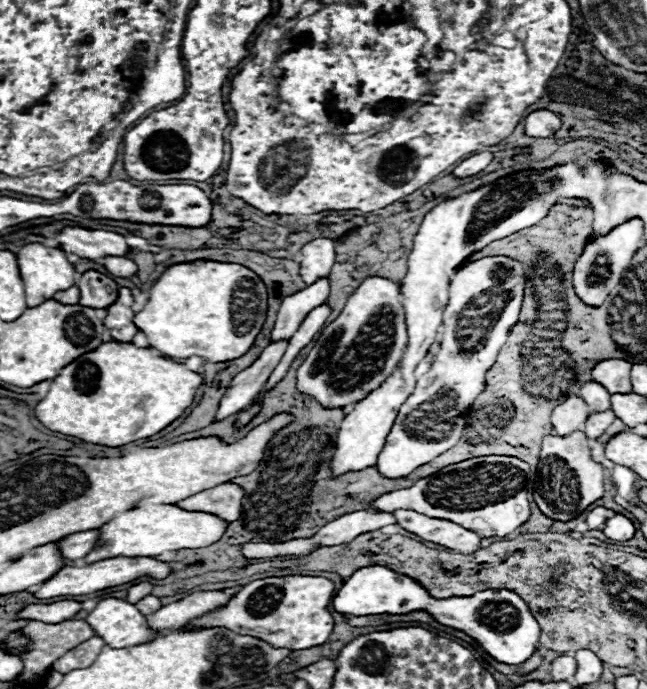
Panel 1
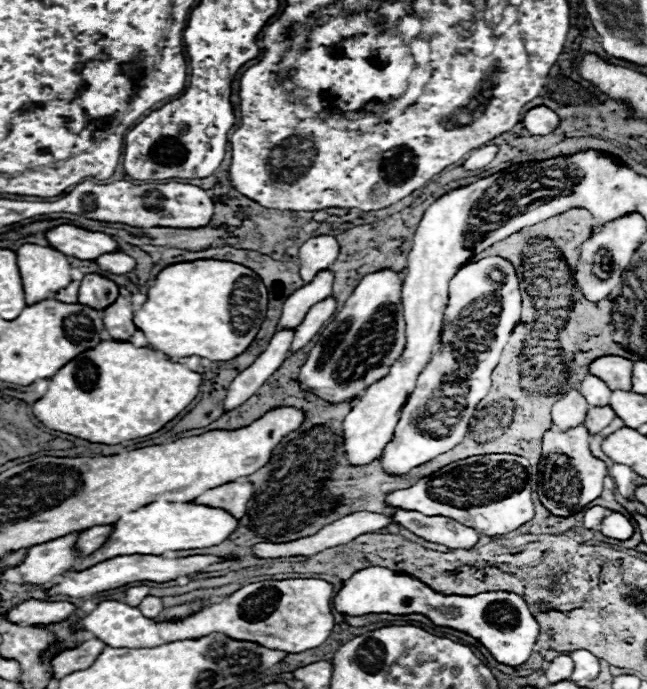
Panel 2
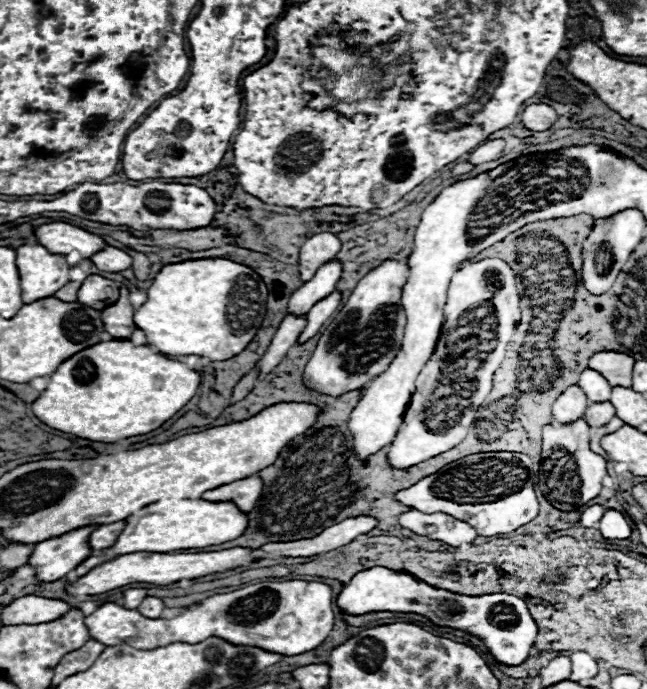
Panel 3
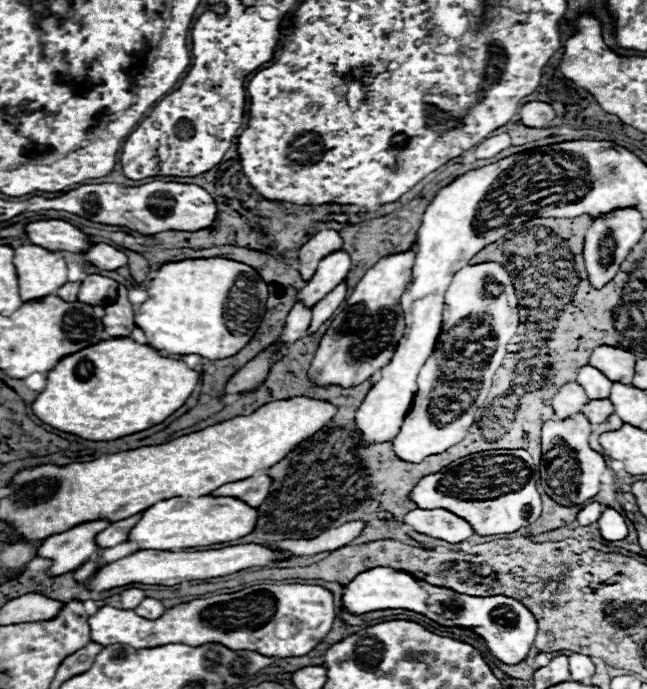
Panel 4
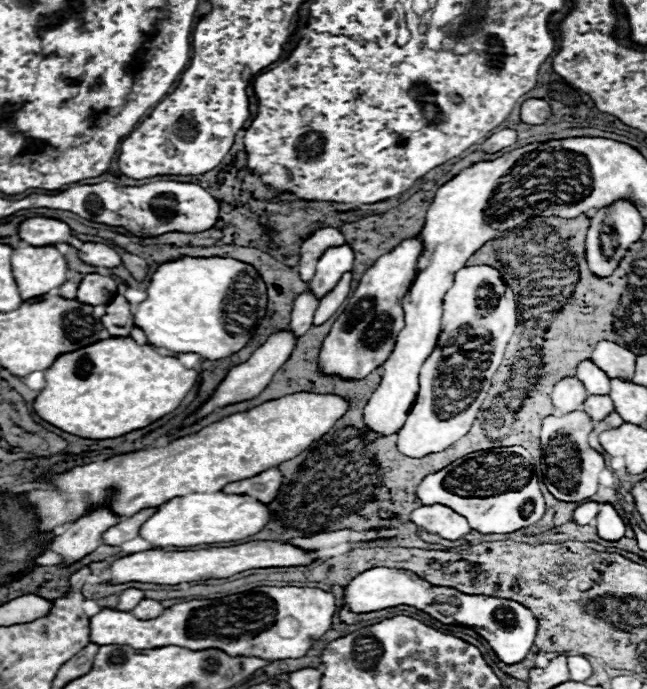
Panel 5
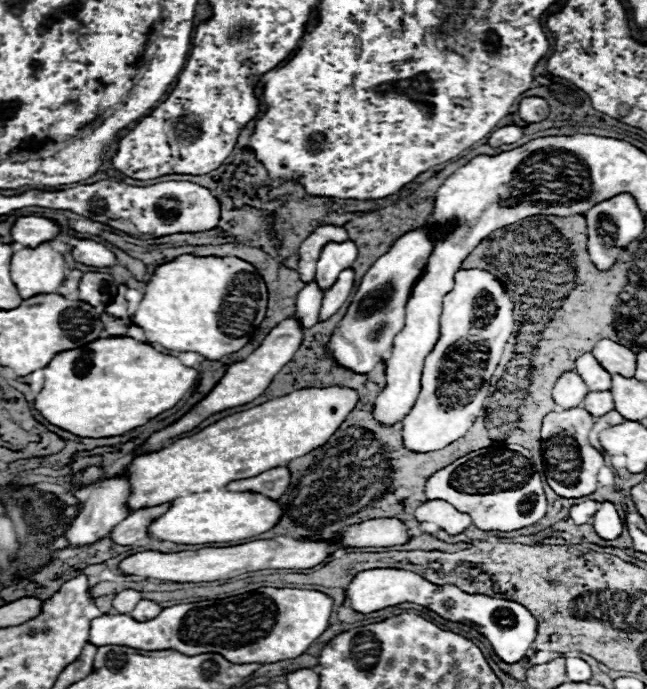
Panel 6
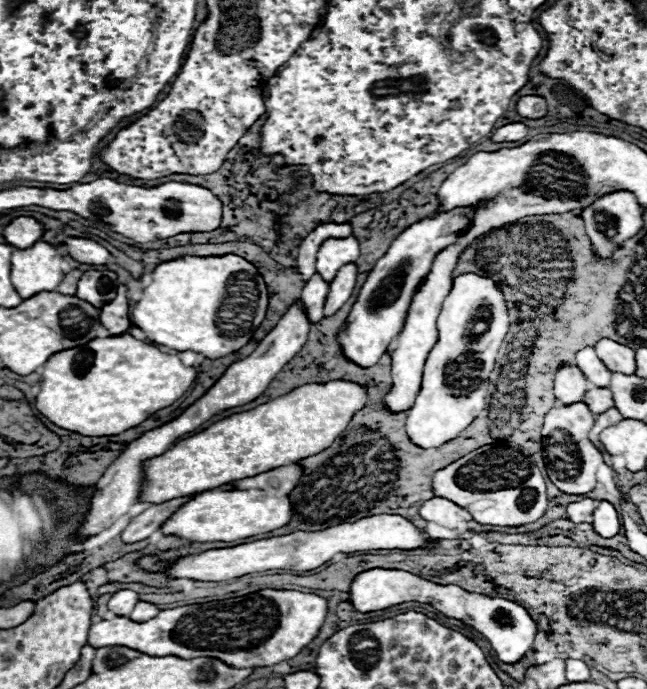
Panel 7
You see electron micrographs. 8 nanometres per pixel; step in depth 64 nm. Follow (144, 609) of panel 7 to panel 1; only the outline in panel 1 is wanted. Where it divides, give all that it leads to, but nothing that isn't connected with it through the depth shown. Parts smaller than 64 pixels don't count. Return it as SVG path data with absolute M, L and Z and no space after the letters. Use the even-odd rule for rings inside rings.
M148 594L148 596L144 596L138 604L136 604L138 608L140 608L140 612L146 616L146 614L152 614L152 612L156 612L162 604L160 604L160 598L156 598L156 596L152 596L152 594Z

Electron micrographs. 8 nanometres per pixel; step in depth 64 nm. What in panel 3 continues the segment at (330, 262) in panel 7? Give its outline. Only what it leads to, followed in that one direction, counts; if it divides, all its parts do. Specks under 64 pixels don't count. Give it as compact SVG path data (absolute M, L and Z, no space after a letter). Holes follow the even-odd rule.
M338 260L320 266L316 276L292 294L292 300L288 300L288 314L304 316L316 302L320 302L324 296L336 290L340 276L342 276L342 264Z

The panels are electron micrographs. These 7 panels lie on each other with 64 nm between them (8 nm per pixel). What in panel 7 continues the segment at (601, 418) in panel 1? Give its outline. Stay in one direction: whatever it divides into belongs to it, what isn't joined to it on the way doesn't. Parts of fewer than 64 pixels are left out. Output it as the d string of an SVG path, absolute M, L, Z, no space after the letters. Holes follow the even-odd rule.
M590 388L586 394L584 394L584 404L588 404L590 412L592 414L602 414L606 412L608 408L614 406L614 400L612 400L612 392L608 388Z

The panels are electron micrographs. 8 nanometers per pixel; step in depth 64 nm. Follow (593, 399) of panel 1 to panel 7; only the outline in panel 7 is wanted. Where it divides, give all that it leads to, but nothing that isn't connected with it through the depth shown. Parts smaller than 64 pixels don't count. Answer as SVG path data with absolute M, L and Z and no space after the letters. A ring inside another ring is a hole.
M588 346L576 354L576 366L580 372L584 372L584 378L596 386L596 388L608 388L610 384L610 370L604 366L604 362L596 356L594 348Z

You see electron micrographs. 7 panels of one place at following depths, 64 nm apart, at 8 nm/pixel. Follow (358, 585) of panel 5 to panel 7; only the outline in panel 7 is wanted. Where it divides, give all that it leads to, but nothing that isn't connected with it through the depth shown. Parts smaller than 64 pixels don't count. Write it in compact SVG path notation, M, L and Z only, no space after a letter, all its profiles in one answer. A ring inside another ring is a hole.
M372 568L372 570L360 572L354 578L348 594L350 594L348 602L352 602L352 606L358 612L376 612L376 610L384 610L388 606L396 606L402 602L430 604L438 612L442 612L444 616L462 620L464 624L468 624L474 630L478 630L480 634L484 634L484 638L496 650L498 658L506 664L514 664L514 662L522 660L524 654L530 650L534 636L536 636L536 622L532 620L532 616L526 612L524 606L520 606L512 600L504 600L504 598L490 598L484 594L472 594L472 592L462 590L456 584L440 586L440 584L428 582L416 574L404 572L404 570Z

